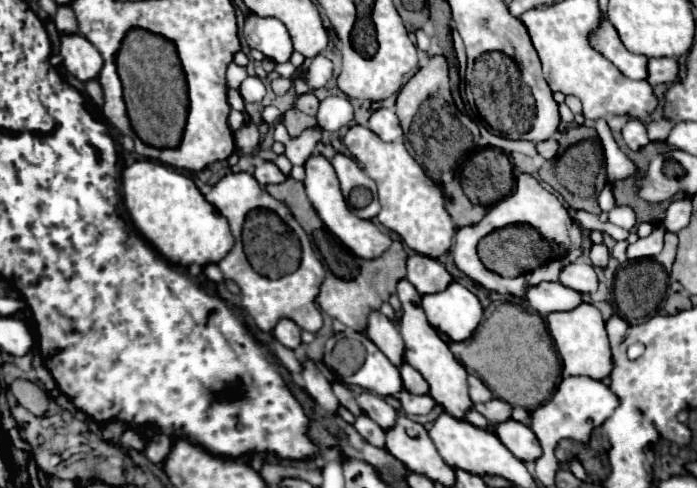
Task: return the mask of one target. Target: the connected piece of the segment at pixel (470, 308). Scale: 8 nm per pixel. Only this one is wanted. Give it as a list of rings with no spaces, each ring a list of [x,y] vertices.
[[[452,281],[440,293],[422,295],[422,309],[428,323],[446,333],[452,341],[468,339],[482,319],[478,297],[458,281]]]

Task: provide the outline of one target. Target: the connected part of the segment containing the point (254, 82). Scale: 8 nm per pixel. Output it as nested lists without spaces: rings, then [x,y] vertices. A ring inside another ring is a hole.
[[[246,77],[242,81],[242,85],[238,87],[238,91],[242,93],[244,101],[248,101],[248,103],[258,103],[266,95],[266,87],[260,81],[260,77]]]

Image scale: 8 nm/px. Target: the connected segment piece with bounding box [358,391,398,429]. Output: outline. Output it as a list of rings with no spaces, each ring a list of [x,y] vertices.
[[[364,391],[364,393],[358,397],[358,405],[360,405],[362,411],[364,411],[370,419],[374,419],[382,429],[390,429],[390,427],[396,425],[398,413],[396,413],[382,397]]]

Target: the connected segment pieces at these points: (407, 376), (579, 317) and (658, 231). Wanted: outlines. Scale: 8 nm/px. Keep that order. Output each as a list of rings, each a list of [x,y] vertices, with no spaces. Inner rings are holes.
[[[404,363],[404,365],[400,367],[400,375],[402,375],[404,389],[410,391],[412,395],[426,395],[426,393],[428,393],[428,383],[426,383],[426,379],[424,379],[414,367],[410,367],[408,363]]]
[[[582,303],[582,305],[578,305],[578,309],[572,309],[566,313],[550,313],[546,317],[546,323],[548,323],[550,335],[556,343],[562,363],[564,363],[564,373],[562,373],[564,377],[584,375],[590,379],[604,379],[612,373],[612,369],[614,369],[612,351],[610,351],[608,335],[604,329],[604,319],[594,305]]]
[[[656,225],[648,237],[638,239],[634,245],[628,247],[628,259],[656,257],[664,247],[664,233],[666,233],[666,229],[662,225]]]

